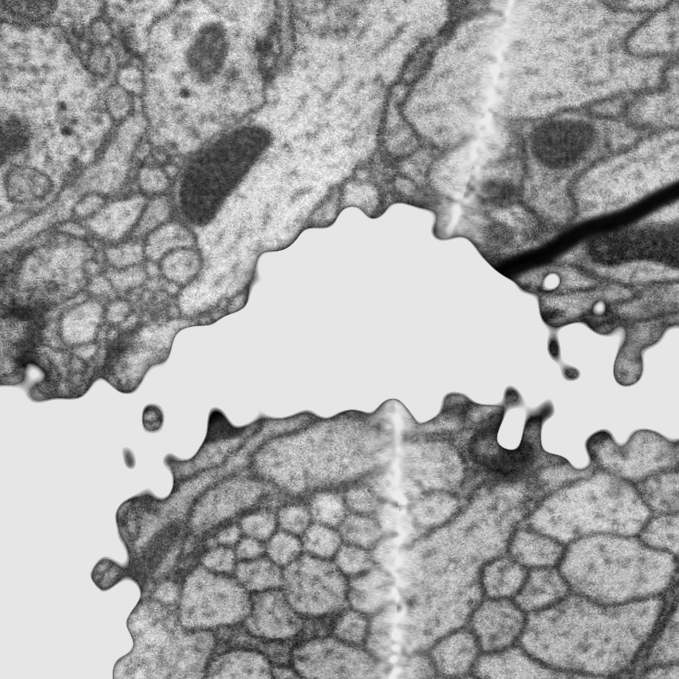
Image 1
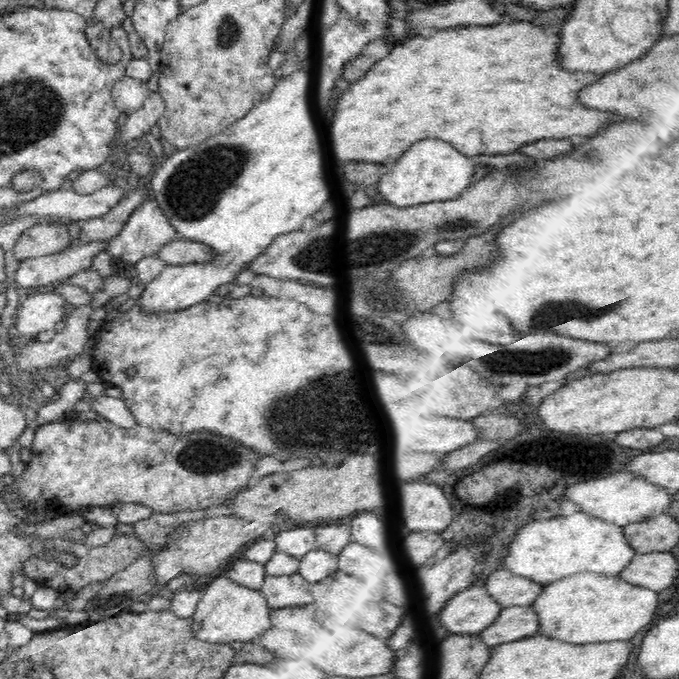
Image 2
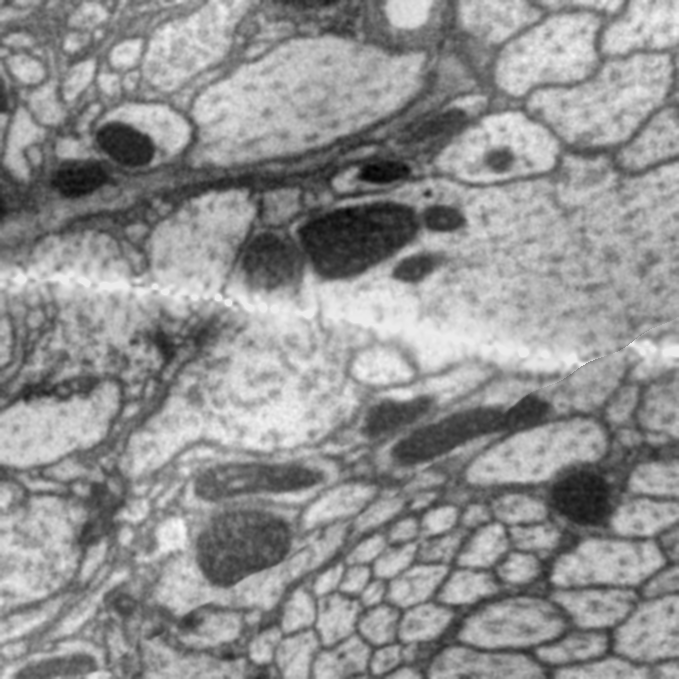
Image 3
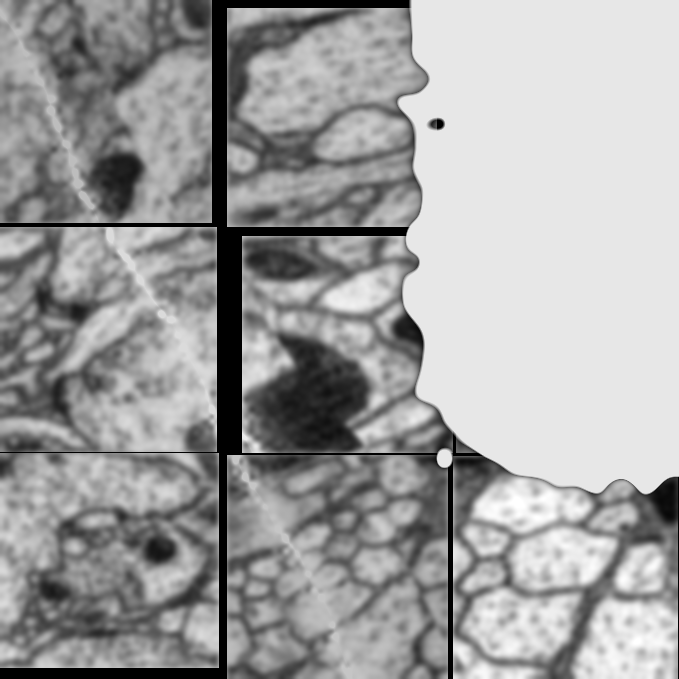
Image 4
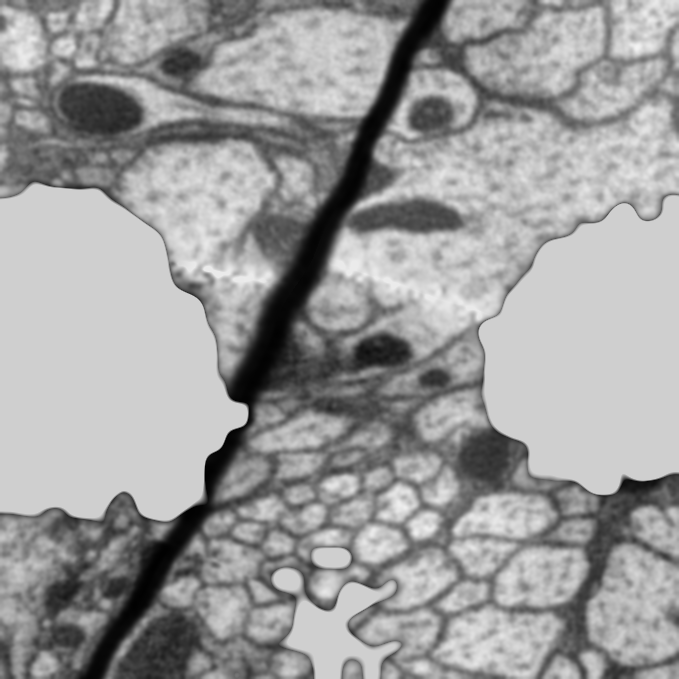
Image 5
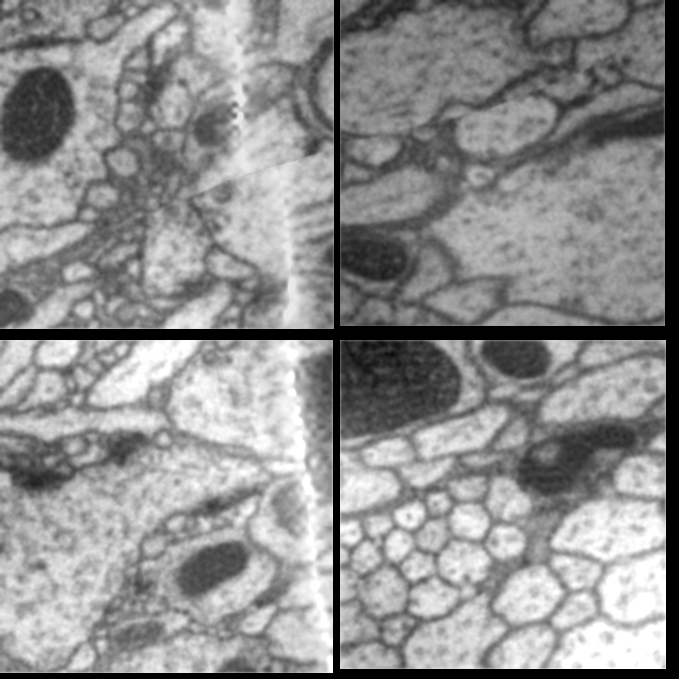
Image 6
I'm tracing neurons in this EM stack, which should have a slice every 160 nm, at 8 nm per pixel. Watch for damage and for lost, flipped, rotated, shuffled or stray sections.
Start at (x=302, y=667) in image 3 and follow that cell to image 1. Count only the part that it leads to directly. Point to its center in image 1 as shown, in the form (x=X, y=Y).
(x=207, y=601)

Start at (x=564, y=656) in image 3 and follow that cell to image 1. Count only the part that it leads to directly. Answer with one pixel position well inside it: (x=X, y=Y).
(x=545, y=586)

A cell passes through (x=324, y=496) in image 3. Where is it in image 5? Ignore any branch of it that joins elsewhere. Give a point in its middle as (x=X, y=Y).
(x=312, y=429)

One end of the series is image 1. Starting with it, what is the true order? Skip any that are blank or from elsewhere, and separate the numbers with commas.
1, 2, 4, 6, 5, 3

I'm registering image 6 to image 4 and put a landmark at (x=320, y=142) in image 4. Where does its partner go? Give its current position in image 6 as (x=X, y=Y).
(x=462, y=130)

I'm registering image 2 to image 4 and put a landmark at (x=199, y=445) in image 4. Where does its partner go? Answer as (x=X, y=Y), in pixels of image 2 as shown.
(x=250, y=412)

